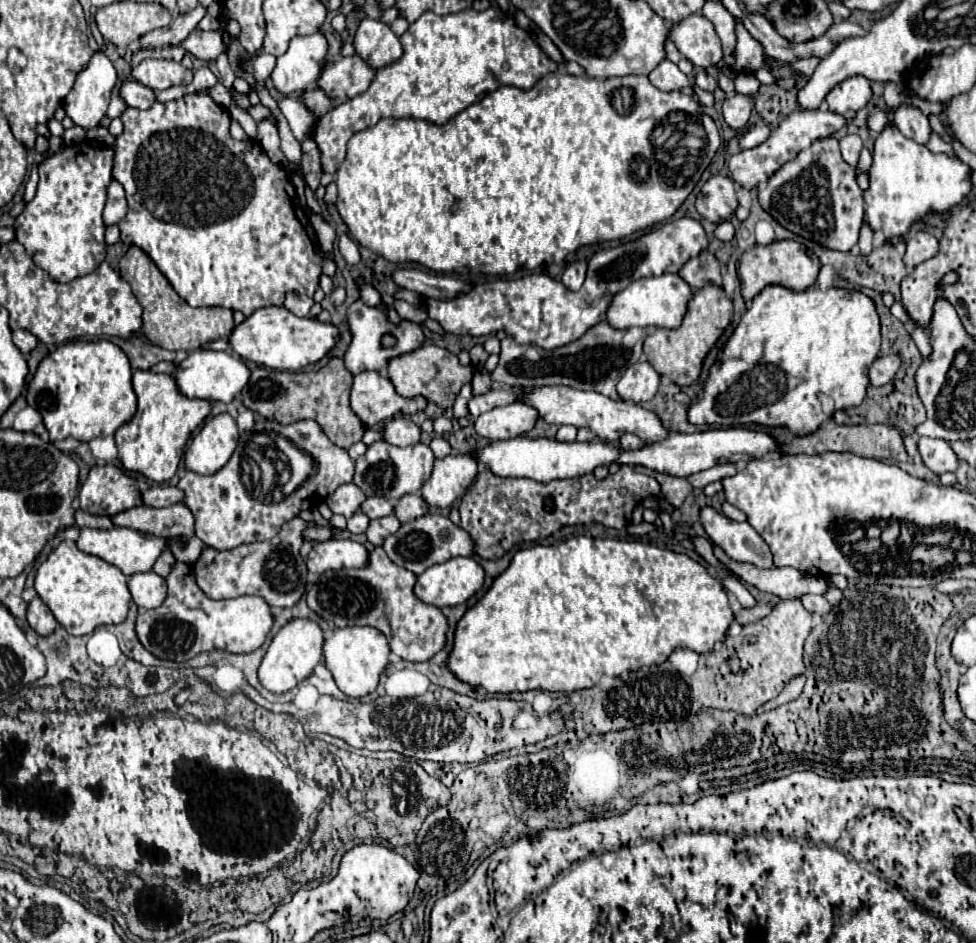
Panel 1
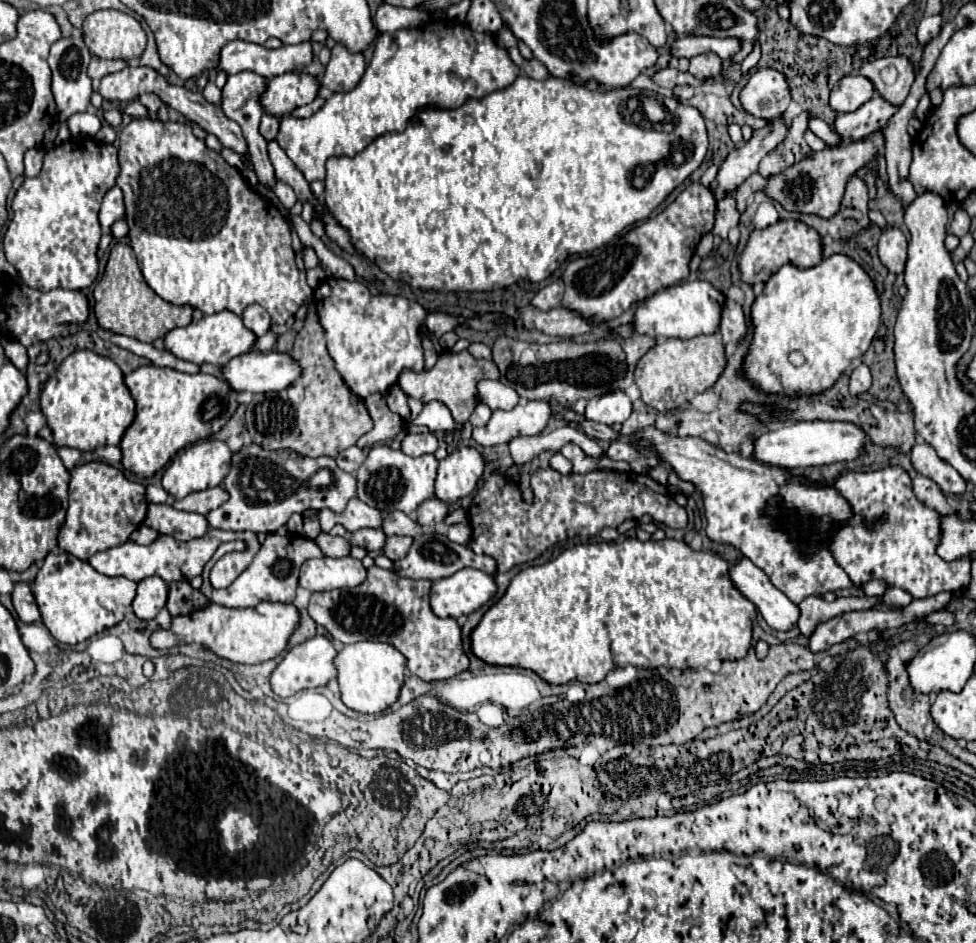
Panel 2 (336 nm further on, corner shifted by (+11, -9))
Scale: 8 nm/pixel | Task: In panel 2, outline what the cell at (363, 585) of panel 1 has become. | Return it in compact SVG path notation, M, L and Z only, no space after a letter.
M378 566L368 568L368 578L356 586L346 590L330 590L330 592L314 592L308 604L308 614L324 626L334 640L340 640L342 644L360 642L360 640L376 640L392 644L396 650L400 650L408 660L408 670L422 678L424 682L438 682L448 680L452 676L458 676L460 672L468 670L468 656L462 648L462 630L454 618L438 618L430 610L430 588L432 580L412 580L412 578L400 578L394 570L384 570Z

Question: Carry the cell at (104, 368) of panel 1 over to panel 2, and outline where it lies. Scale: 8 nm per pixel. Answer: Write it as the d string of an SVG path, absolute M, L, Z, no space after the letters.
M90 350L70 354L42 388L42 414L54 434L56 446L96 450L106 444L120 444L124 432L134 422L134 398L124 384L122 370L106 356Z

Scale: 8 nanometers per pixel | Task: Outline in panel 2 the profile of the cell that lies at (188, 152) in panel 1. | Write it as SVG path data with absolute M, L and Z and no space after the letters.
M134 118L128 126L124 126L124 130L120 132L120 148L118 148L118 156L120 156L120 176L116 180L116 184L122 188L124 192L124 202L126 202L126 220L130 226L130 244L136 252L138 258L138 266L148 282L148 286L166 302L172 304L188 304L192 308L200 308L204 314L216 314L222 310L230 310L234 314L240 314L246 306L250 304L260 304L262 308L266 308L266 312L272 318L272 326L284 324L290 316L296 314L296 310L304 304L304 300L308 296L312 296L312 288L306 284L306 274L300 272L296 268L294 262L294 250L290 246L290 226L288 222L277 210L277 208L266 203L262 196L258 196L248 182L244 180L244 176L240 174L240 170L236 170L234 166L230 166L218 152L212 152L206 148L204 140L198 140L192 134L192 126L190 124L180 124L180 122L162 122L162 120L152 120L152 118Z

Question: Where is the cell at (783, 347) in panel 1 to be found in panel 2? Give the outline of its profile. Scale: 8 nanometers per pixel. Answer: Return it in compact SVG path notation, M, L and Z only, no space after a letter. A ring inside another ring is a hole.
M832 254L812 268L784 264L776 274L770 276L764 292L756 296L752 306L752 320L754 340L744 362L744 376L748 376L748 380L770 394L818 394L830 388L850 368L852 360L862 358L862 354L870 348L880 326L880 298L872 278L856 260L850 260L846 254ZM794 350L804 354L802 366L792 366L788 360L790 352Z

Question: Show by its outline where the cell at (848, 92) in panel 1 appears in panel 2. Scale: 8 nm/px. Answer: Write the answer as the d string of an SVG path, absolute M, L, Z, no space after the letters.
M842 76L830 92L830 106L836 112L854 112L864 102L868 102L874 96L874 92L874 84L866 80L866 76Z

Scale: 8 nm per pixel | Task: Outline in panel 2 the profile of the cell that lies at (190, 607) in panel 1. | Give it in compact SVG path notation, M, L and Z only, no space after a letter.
M260 602L254 608L226 608L218 604L208 604L208 608L192 612L192 616L176 616L172 626L168 630L156 630L150 642L154 648L170 648L180 642L198 642L230 662L260 664L280 656L280 652L288 644L288 638L298 628L298 622L300 612L294 604Z

